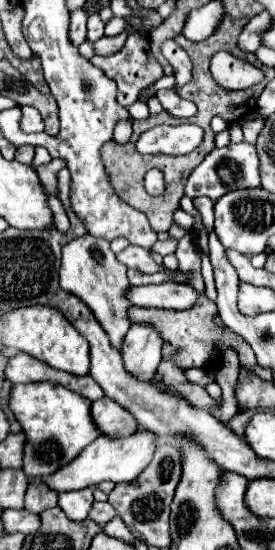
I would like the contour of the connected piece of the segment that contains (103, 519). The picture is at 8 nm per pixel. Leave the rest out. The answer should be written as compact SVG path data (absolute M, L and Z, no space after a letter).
M94 502L92 510L90 510L90 520L94 520L100 526L110 522L114 516L116 516L116 510L108 502Z

